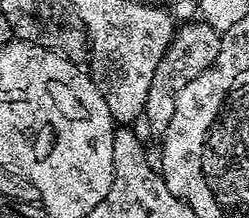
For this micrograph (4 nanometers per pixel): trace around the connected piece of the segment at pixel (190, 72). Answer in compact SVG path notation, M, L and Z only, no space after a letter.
M204 20L196 21L189 22L183 27L180 25L176 29L163 60L159 60L159 68L155 68L155 80L151 80L151 92L147 92L143 118L144 121L149 121L150 128L157 136L164 135L165 129L171 124L179 92L183 92L183 88L187 88L187 84L195 80L195 76L207 72L207 68L211 68L219 56L221 34Z

